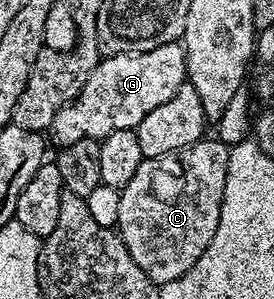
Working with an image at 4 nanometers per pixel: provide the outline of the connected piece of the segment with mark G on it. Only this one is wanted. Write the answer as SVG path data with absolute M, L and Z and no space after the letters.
M179 43L163 44L154 50L145 52L123 52L117 56L105 55L90 78L85 82L82 90L76 95L71 104L67 104L54 118L50 129L50 136L57 140L60 146L71 145L82 139L97 142L104 137L114 134L114 130L136 129L150 114L150 110L157 109L164 102L170 102L174 94L186 83L188 75L188 62L184 59L184 50Z

